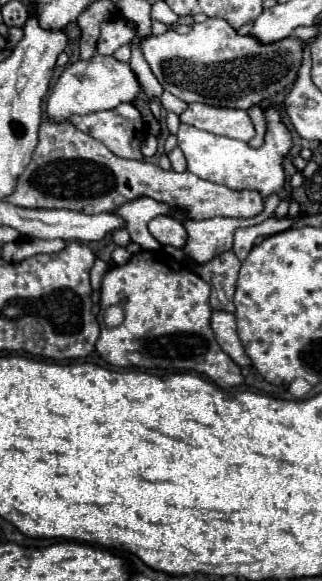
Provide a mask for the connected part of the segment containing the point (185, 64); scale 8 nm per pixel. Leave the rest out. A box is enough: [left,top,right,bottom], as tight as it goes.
[140,18,302,110]

